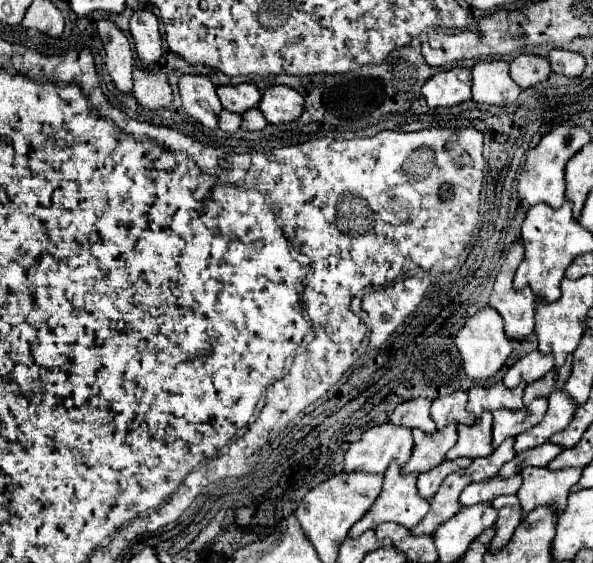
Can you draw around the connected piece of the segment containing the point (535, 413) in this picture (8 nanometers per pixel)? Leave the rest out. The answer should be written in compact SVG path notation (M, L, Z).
M533 401L529 409L513 411L497 411L493 413L493 447L497 449L507 437L515 437L535 427L547 411L547 401Z

